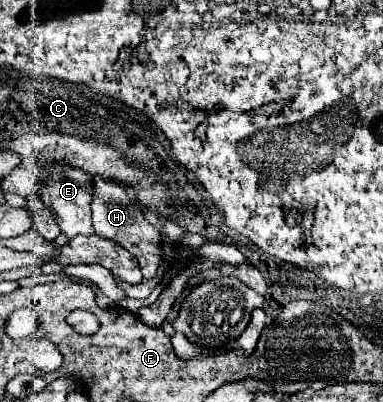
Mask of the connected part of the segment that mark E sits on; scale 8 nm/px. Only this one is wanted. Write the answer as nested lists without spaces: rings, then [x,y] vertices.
[[[55,160],[51,166],[49,166],[49,170],[45,170],[47,182],[45,182],[45,188],[41,192],[41,198],[43,198],[45,206],[53,210],[61,232],[67,234],[69,238],[75,238],[81,232],[83,234],[95,234],[95,228],[91,222],[91,202],[93,202],[91,176],[79,168],[65,164],[63,160]]]

